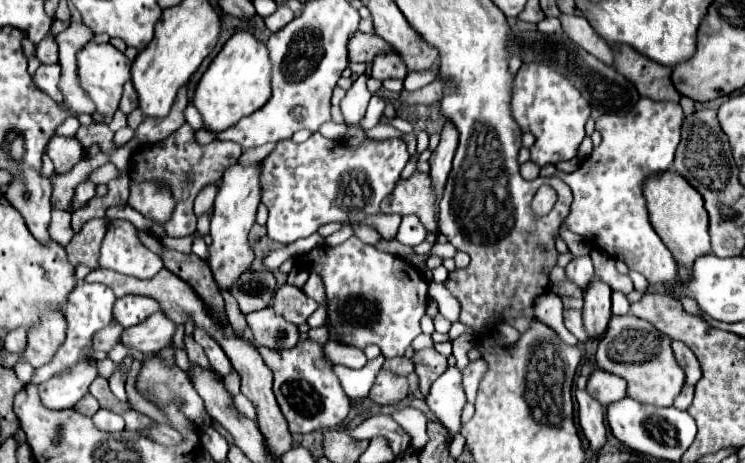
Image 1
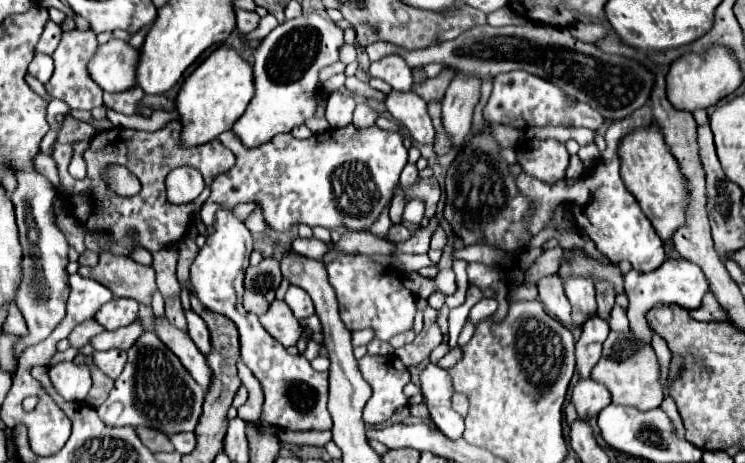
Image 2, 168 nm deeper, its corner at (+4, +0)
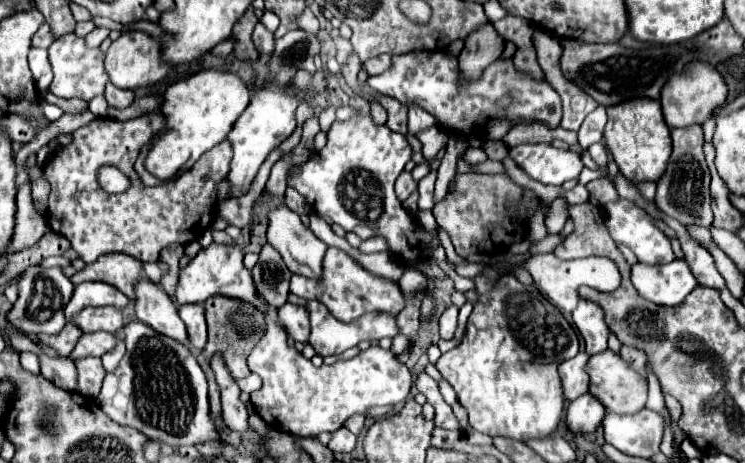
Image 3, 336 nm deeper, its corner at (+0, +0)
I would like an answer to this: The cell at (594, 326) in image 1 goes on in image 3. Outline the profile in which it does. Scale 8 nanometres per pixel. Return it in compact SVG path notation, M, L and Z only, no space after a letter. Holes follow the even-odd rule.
M580 352L578 356L564 360L560 364L560 378L562 378L562 392L564 392L564 400L572 402L578 396L588 392L588 376L582 372L586 360L590 356L586 356L584 352Z

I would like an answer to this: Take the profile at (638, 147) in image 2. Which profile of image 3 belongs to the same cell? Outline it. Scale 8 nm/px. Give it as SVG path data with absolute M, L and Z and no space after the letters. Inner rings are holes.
M634 98L626 100L616 106L606 108L608 122L604 128L604 140L608 150L614 156L614 162L618 164L620 172L630 182L642 182L642 180L660 180L662 170L666 170L670 152L672 152L672 140L670 140L670 128L666 126L662 118L660 100L650 98Z

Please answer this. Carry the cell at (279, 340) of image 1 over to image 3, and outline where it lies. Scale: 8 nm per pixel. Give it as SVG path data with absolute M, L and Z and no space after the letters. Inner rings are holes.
M286 302L280 310L280 320L286 324L290 338L296 342L308 342L310 336L310 320L308 320L308 310L304 308L304 304L294 304L294 302Z

